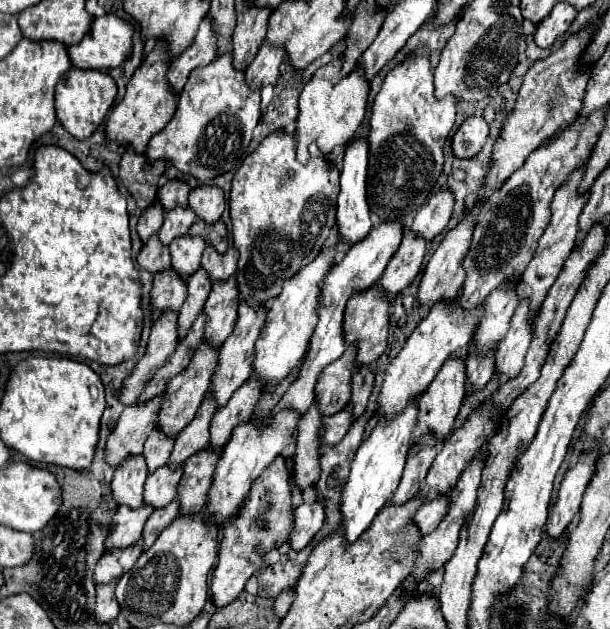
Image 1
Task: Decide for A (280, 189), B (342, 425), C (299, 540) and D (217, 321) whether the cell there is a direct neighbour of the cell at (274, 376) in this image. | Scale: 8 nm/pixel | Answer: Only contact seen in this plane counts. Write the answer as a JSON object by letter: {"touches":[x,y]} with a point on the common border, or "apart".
{"A":{"touches":[292,276]},"B":"apart","C":"apart","D":"apart"}

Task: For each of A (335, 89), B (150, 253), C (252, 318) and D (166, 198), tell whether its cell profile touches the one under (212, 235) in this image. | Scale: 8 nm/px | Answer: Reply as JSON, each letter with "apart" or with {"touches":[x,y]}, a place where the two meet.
{"A":"apart","B":"apart","C":"apart","D":"apart"}

